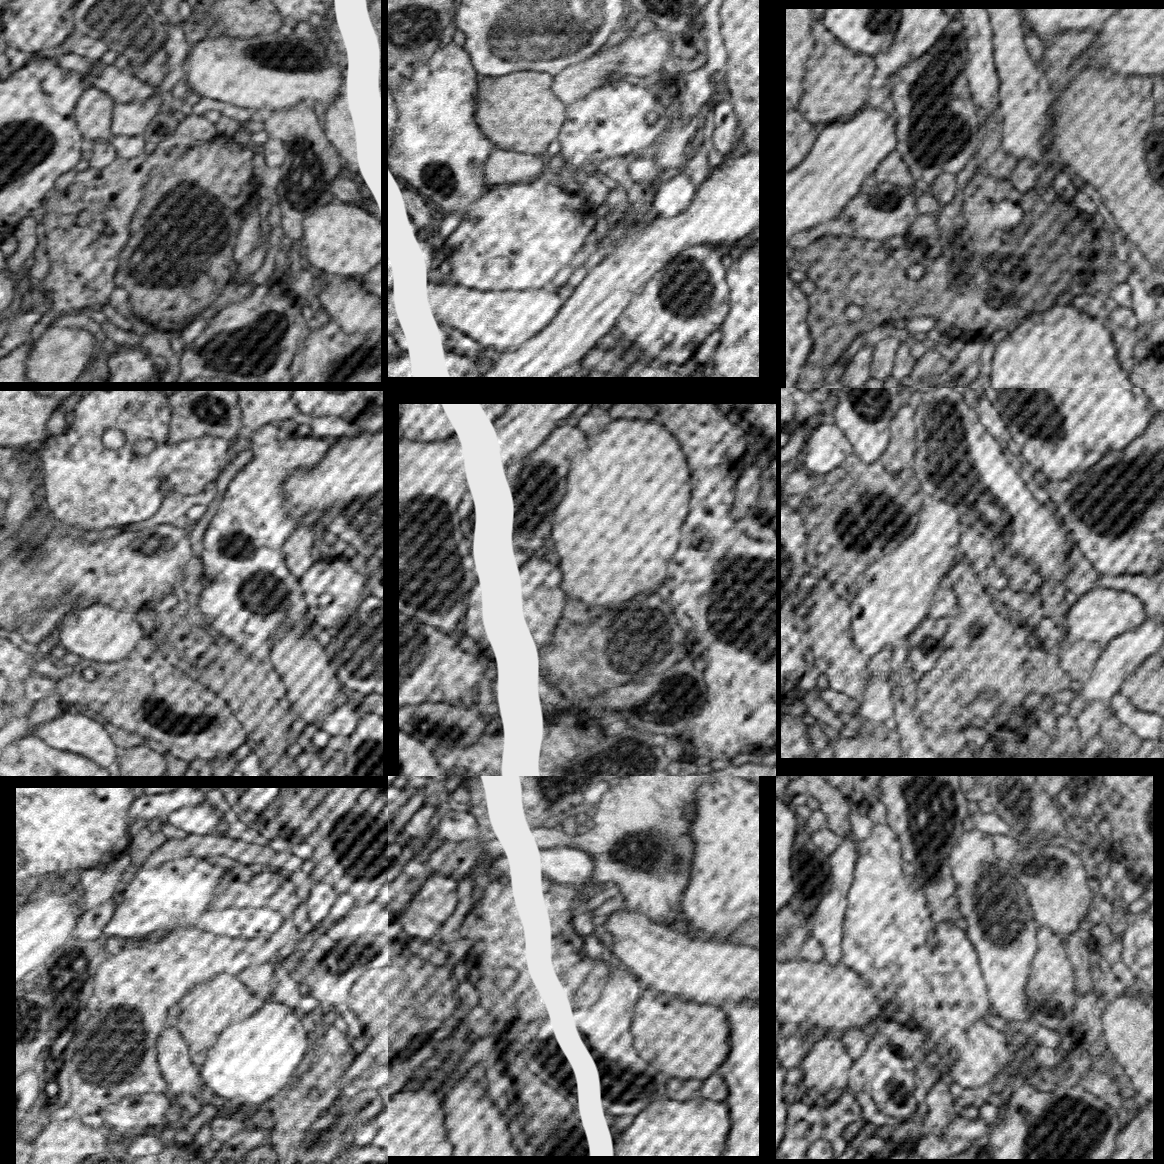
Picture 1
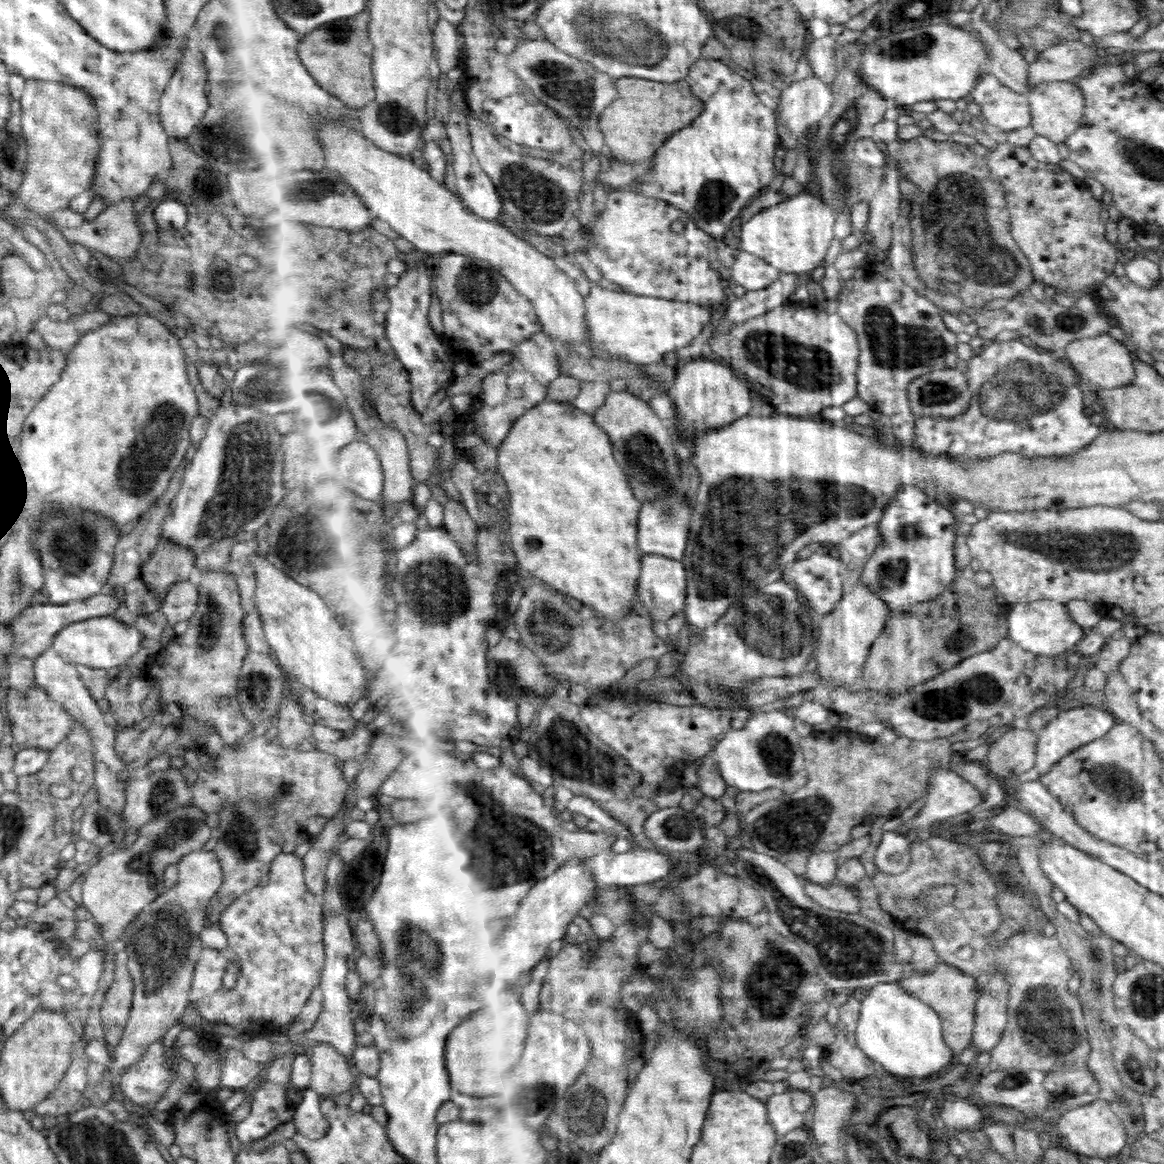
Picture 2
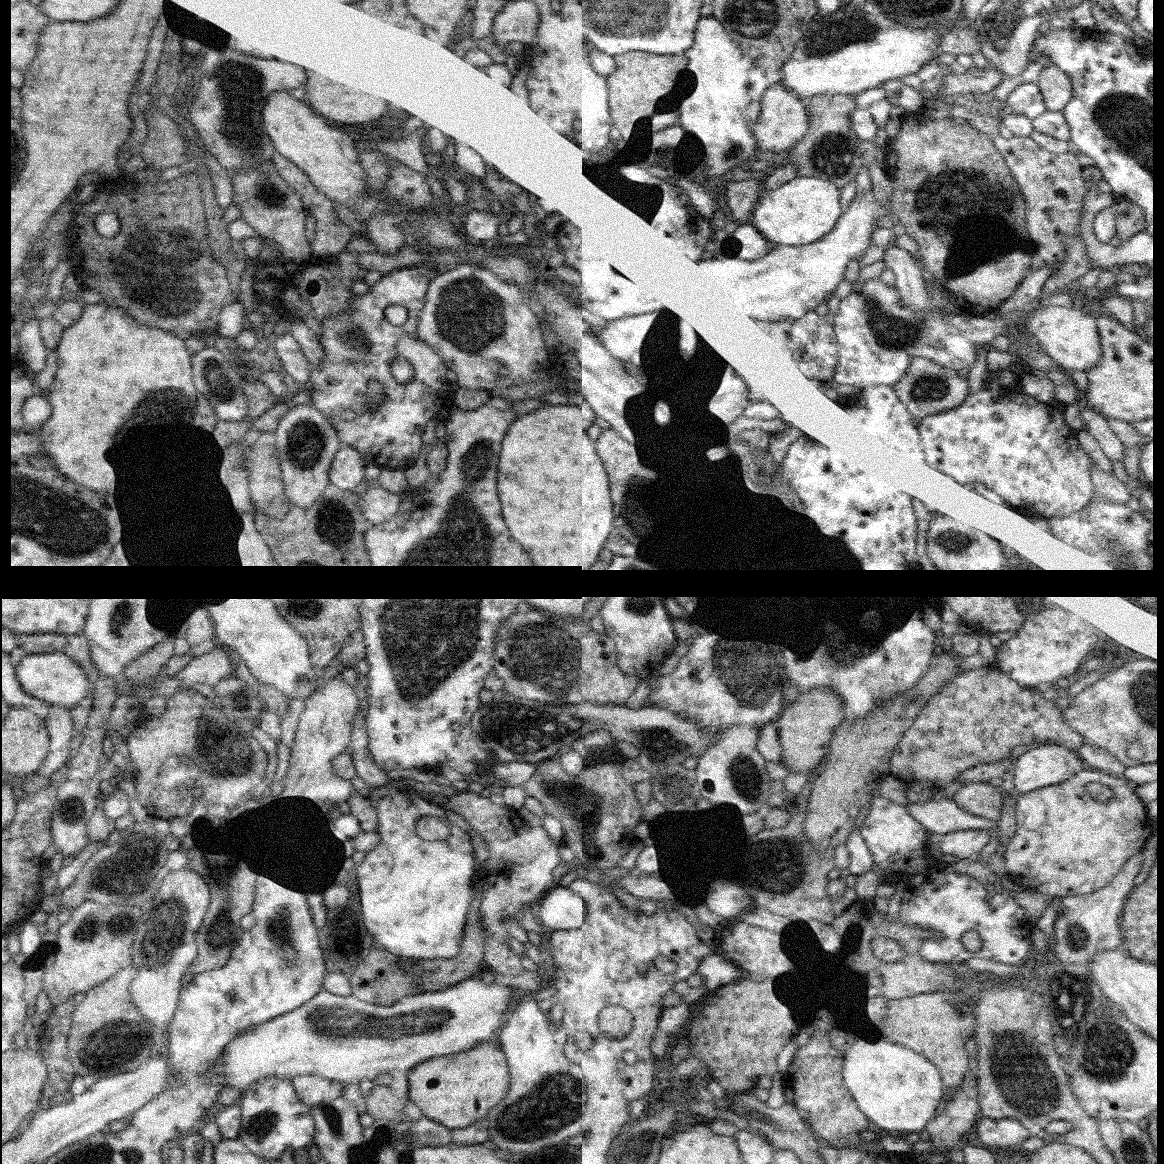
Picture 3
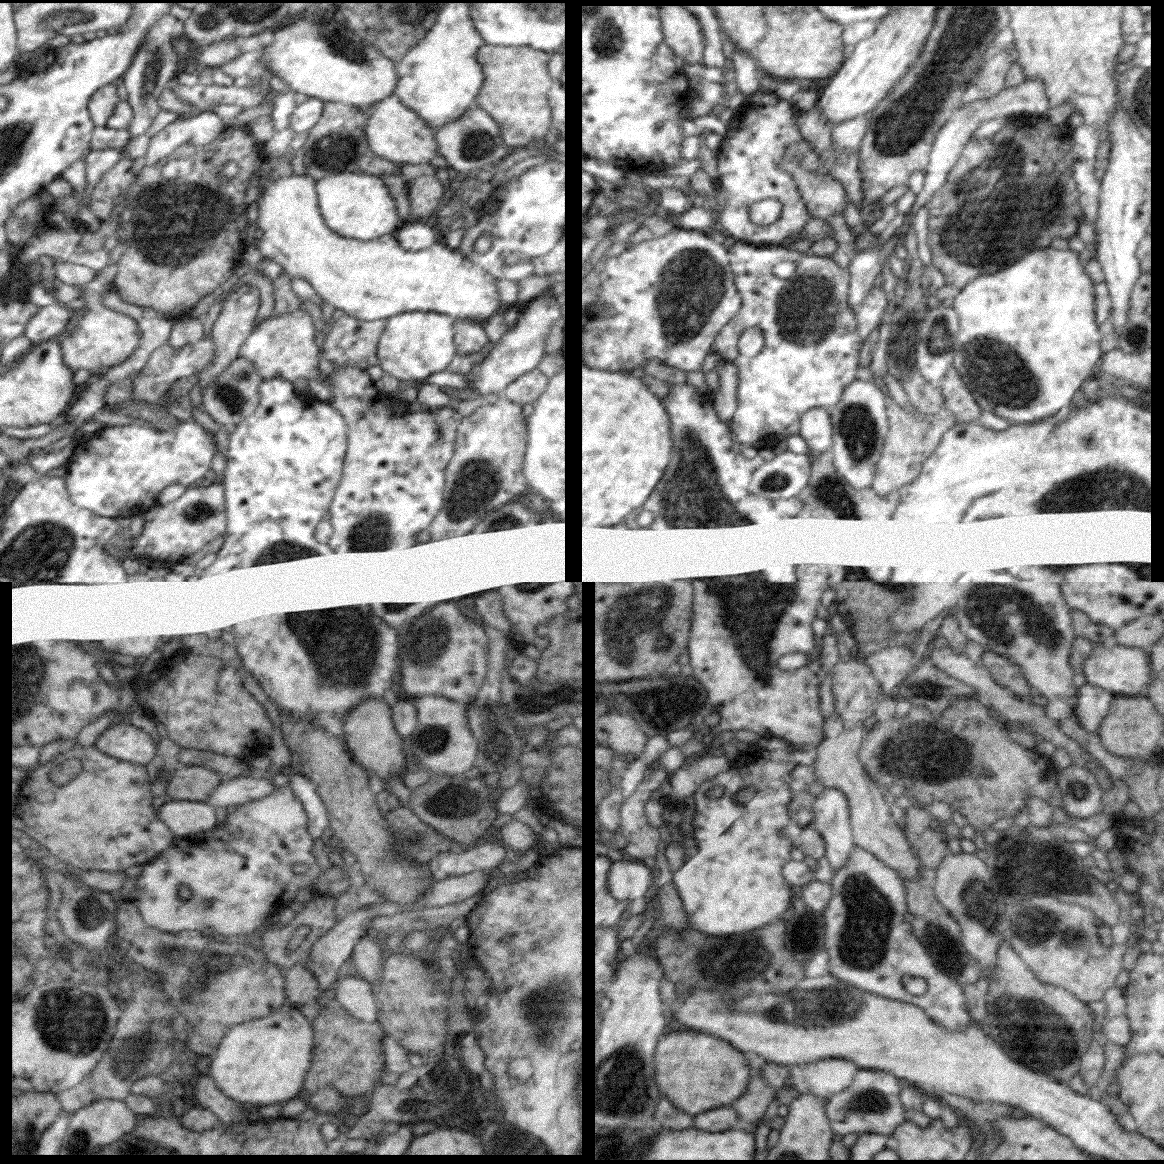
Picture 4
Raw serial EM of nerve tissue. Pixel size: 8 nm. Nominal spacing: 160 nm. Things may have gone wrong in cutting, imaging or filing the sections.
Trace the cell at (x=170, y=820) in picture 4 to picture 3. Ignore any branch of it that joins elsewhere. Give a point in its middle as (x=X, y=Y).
(x=967, y=843)

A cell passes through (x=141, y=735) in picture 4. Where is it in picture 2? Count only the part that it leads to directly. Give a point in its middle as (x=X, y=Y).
(x=1070, y=730)

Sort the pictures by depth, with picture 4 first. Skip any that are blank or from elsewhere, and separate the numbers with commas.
4, 3, 1, 2

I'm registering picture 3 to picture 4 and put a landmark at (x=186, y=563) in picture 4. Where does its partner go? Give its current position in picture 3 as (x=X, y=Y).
(x=953, y=625)

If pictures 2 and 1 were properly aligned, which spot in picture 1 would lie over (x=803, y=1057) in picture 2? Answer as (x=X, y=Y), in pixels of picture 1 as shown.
(x=364, y=1077)

